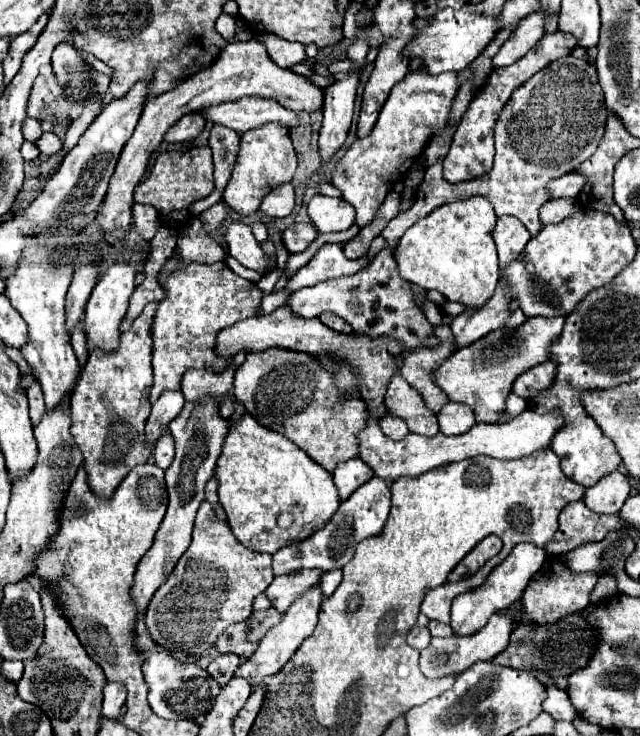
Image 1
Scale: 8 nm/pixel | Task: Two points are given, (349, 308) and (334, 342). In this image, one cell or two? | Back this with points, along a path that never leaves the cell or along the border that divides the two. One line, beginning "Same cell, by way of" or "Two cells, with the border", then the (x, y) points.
Two cells, with the border (354, 332), (356, 334), (366, 334), (366, 336), (372, 338), (391, 336), (394, 337), (394, 340), (402, 342), (404, 348)

